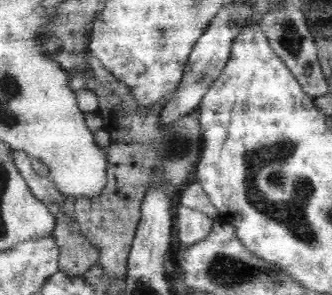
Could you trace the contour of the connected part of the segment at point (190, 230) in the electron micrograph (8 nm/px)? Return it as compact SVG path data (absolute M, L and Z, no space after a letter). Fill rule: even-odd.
M179 205L177 212L178 238L181 248L191 247L203 241L211 229L214 219L202 211Z

